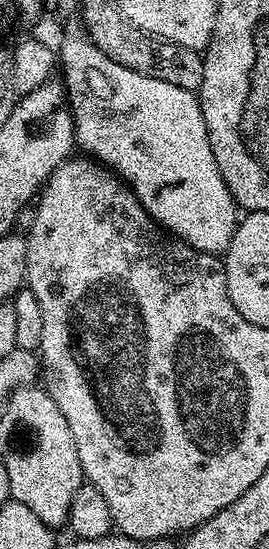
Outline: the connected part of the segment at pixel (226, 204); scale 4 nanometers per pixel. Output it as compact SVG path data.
M75 21L63 29L57 61L61 69L63 65L61 84L71 110L76 146L130 185L151 220L170 236L202 253L219 255L226 251L235 233L237 206L221 179L217 159L213 159L198 96L190 89L173 87L173 83L164 83L162 79L149 79L149 75L137 75L137 71L113 63L109 55L93 44L88 30Z

